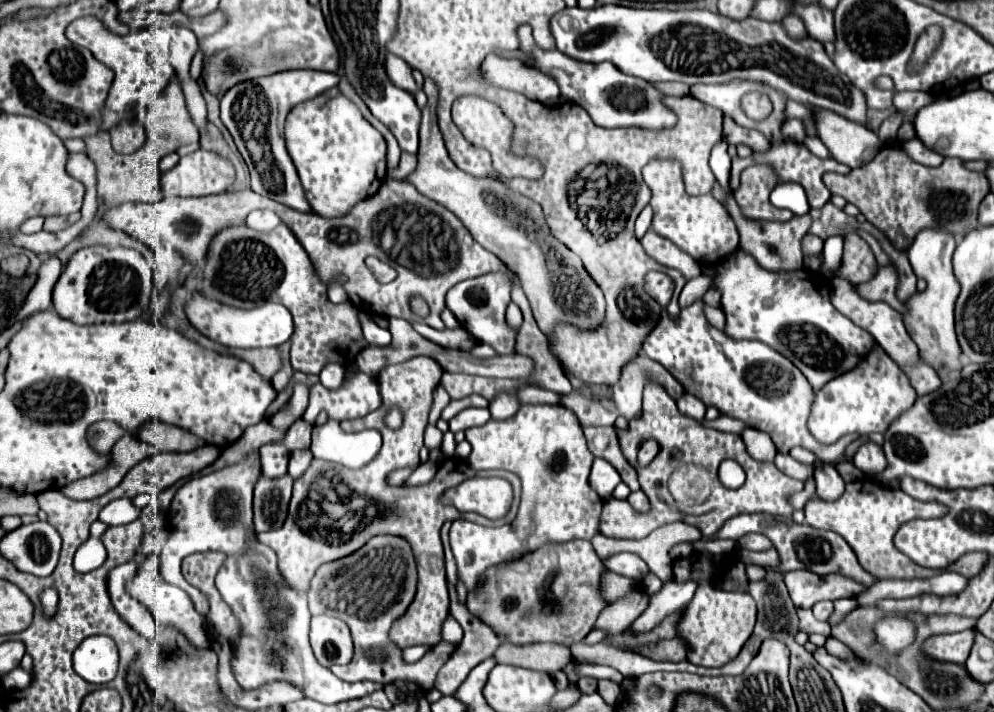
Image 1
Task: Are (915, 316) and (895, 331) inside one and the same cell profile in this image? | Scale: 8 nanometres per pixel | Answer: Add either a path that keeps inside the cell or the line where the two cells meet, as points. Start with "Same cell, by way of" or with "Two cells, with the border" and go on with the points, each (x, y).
Two cells, with the border (903, 315), (905, 328), (911, 340), (915, 342), (919, 349), (921, 362), (936, 370), (942, 381)

